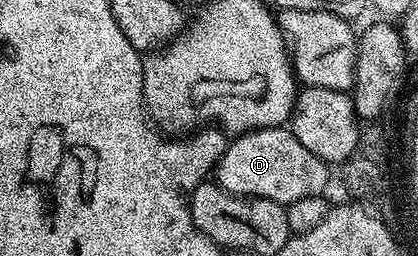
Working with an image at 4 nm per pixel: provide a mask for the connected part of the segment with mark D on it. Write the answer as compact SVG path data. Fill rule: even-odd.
M279 127L277 129L253 129L250 133L237 134L227 144L224 155L216 166L216 184L229 193L236 193L239 197L263 197L272 199L281 205L296 203L296 199L308 199L325 194L326 184L330 181L331 170L325 161L321 161L289 128Z

